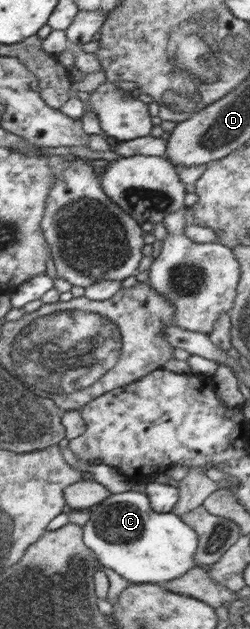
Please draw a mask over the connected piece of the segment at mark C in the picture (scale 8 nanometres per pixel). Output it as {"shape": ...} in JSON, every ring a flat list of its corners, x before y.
{"shape":[[125,491,115,493,90,509,91,515,84,527,84,541,92,550,102,566,112,569,129,583,162,584,184,577,196,568,195,555,200,543,199,534,184,519,173,512,155,511,151,498,146,492]]}

